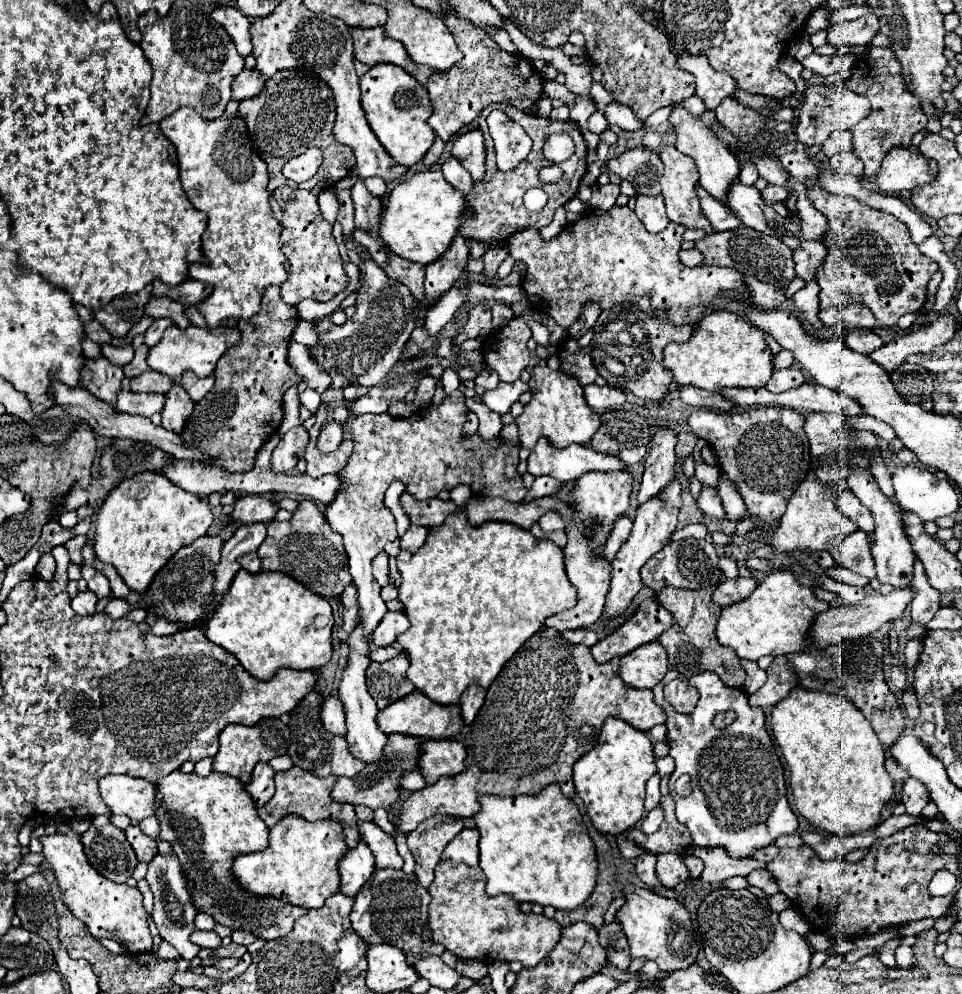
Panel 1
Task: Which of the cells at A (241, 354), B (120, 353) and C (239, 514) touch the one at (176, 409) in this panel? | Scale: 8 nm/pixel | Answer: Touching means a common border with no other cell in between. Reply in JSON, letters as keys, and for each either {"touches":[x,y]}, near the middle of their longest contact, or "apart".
{"A":{"touches":[188,419]},"B":"apart","C":"apart"}

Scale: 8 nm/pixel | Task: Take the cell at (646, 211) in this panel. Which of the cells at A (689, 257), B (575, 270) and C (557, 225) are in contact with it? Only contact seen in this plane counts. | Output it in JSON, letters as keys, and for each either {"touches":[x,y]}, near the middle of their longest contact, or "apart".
{"A":"apart","B":{"touches":[645,226]},"C":"apart"}

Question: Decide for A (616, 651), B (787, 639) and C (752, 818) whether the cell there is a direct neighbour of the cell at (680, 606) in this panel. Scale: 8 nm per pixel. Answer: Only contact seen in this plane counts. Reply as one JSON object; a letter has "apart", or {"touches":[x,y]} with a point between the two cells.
{"A":{"touches":[669,613]},"B":{"touches":[720,641]},"C":{"touches":[718,676]}}

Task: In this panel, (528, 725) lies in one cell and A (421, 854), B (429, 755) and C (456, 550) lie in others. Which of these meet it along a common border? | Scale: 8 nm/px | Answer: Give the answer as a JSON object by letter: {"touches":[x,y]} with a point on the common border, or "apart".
{"A":{"touches":[435,815]},"B":{"touches":[464,763]},"C":{"touches":[511,656]}}

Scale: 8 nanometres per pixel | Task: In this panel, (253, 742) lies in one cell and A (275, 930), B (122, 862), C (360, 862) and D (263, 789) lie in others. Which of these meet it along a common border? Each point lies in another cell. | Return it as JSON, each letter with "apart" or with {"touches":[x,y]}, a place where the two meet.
{"A":{"touches":[230,776]},"B":"apart","C":"apart","D":{"touches":[253,770]}}

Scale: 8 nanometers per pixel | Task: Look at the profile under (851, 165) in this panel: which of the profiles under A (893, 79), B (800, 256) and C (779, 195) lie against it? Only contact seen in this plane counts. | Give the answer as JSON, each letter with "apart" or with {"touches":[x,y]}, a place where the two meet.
{"A":{"touches":[859,159]},"B":"apart","C":"apart"}

